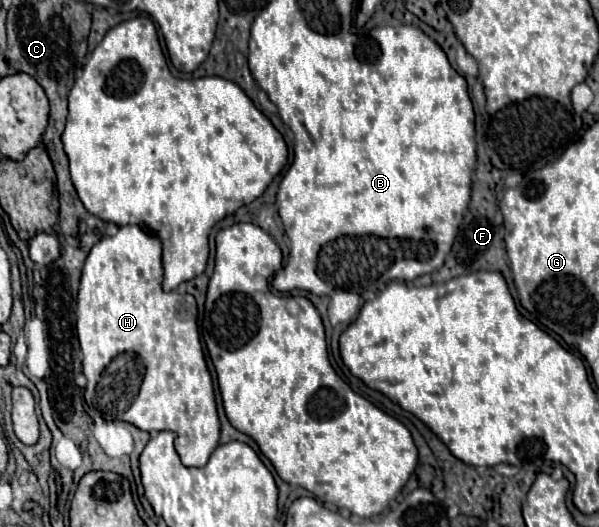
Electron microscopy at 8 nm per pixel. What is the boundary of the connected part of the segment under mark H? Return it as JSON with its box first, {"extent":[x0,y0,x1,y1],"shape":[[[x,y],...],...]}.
{"extent":[77,225,219,467],"shape":[[[125,225],[119,227],[119,231],[115,235],[103,237],[99,243],[93,245],[85,267],[83,267],[83,275],[81,275],[81,285],[79,285],[79,297],[77,297],[77,333],[79,333],[79,343],[81,343],[81,351],[83,351],[83,373],[87,377],[87,387],[85,387],[85,403],[93,409],[99,411],[99,415],[107,421],[119,419],[119,421],[127,421],[133,423],[135,427],[139,427],[141,431],[175,431],[177,439],[175,439],[175,449],[181,457],[181,463],[187,467],[203,467],[209,459],[209,455],[213,453],[213,449],[219,443],[219,417],[217,417],[217,405],[215,405],[215,393],[213,393],[213,381],[211,381],[211,373],[207,369],[205,363],[205,355],[203,355],[203,347],[199,341],[199,331],[197,331],[197,321],[193,317],[183,319],[181,315],[185,313],[181,303],[183,297],[175,291],[165,293],[161,289],[161,281],[163,281],[163,267],[161,267],[161,241],[159,237],[151,235],[149,231],[141,229],[139,225]]]}

